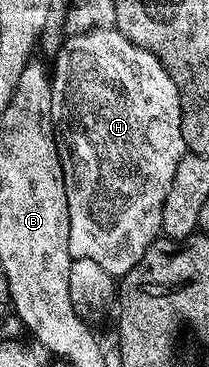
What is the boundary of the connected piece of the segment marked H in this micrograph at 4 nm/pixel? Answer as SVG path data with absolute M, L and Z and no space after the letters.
M116 29L108 31L89 31L83 35L69 36L63 42L62 48L58 54L53 56L54 71L52 67L52 78L50 80L50 88L52 89L52 121L54 122L54 140L58 146L60 153L60 165L64 169L64 185L66 186L66 196L68 197L68 249L70 250L71 259L87 259L88 261L96 261L96 265L100 265L100 269L108 269L108 273L115 277L127 275L130 270L140 261L140 257L144 257L144 253L159 238L162 229L162 214L164 213L164 197L168 197L168 189L172 189L172 177L176 174L176 165L180 165L180 157L187 154L186 142L182 136L182 114L180 113L180 97L176 85L172 81L172 77L168 77L168 73L164 69L164 65L160 65L160 61L156 57L152 57L152 53L148 53L144 49L140 49L136 45L132 45L132 41L128 41Z

